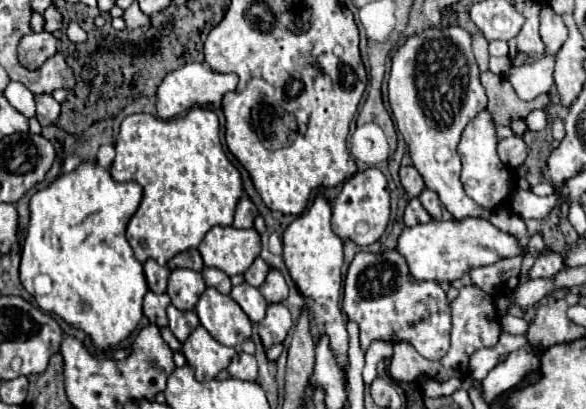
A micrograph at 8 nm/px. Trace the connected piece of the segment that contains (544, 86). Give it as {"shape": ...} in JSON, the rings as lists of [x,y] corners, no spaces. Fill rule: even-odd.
{"shape":[[[547,54],[543,60],[535,64],[511,66],[507,72],[507,80],[513,84],[521,100],[533,100],[539,94],[547,94],[551,90],[553,68],[555,68],[555,54]]]}

